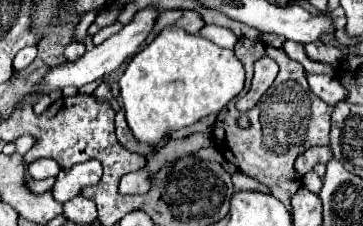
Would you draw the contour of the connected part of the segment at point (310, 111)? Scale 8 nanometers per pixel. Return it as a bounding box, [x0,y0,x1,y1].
[216,38,332,208]

